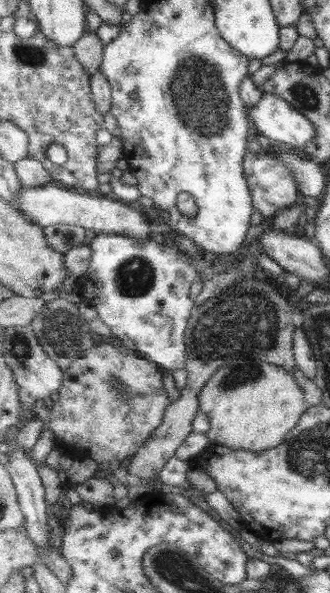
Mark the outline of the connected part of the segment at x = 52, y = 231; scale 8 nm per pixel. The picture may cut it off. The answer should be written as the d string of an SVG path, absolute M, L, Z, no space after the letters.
M74 224L47 226L43 227L43 231L46 232L47 241L51 247L62 253L82 244L88 245L94 238L94 233L87 228Z

